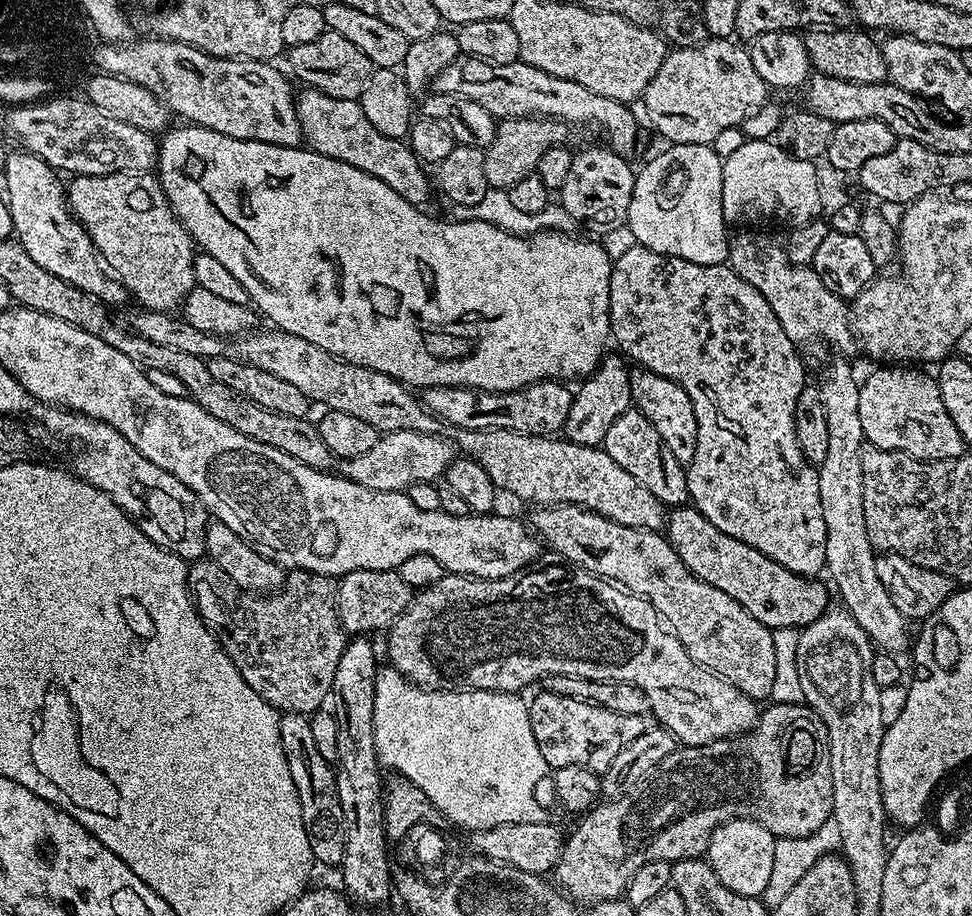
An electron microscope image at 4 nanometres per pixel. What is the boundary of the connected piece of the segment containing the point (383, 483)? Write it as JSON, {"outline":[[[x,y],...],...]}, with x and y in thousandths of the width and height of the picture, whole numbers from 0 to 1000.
{"outline":[[[422,469],[396,472],[377,496],[370,496],[368,500],[350,502],[349,519],[355,520],[360,526],[368,526],[368,531],[398,537],[419,537],[420,533],[427,528],[443,528],[460,516],[471,498],[466,481],[461,478],[456,480],[455,477],[453,474],[443,476]]]}

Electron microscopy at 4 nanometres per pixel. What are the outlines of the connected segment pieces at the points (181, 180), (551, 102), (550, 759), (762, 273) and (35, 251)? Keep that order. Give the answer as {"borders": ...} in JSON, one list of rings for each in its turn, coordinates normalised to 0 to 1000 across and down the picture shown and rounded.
{"borders":[[[[205,138],[185,139],[189,140],[178,139],[170,143],[163,153],[163,195],[167,207],[199,263],[209,275],[224,282],[224,286],[228,286],[228,290],[233,290],[233,295],[245,303],[245,308],[254,317],[262,340],[269,346],[277,345],[287,361],[307,365],[307,369],[315,369],[315,373],[323,373],[323,378],[331,378],[331,382],[348,391],[403,410],[424,426],[471,421],[524,428],[539,424],[542,419],[552,419],[556,415],[590,417],[608,410],[621,392],[621,379],[628,376],[630,365],[630,353],[626,346],[626,303],[630,300],[631,285],[620,265],[613,263],[612,266],[597,258],[583,258],[580,251],[530,258],[528,253],[516,251],[504,242],[485,238],[465,240],[460,245],[457,240],[439,236],[435,226],[418,221],[418,216],[401,207],[395,197],[373,188],[367,181],[357,180],[348,172],[333,170],[330,166],[319,168],[313,159],[295,162],[264,153],[237,151]]],[[[474,59],[449,82],[447,96],[450,100],[484,107],[514,131],[563,129],[584,138],[610,135],[621,143],[624,160],[643,172],[650,172],[658,153],[658,135],[643,110],[611,103],[611,98],[603,98],[603,94],[595,94],[595,90],[582,85],[570,85],[570,81],[562,81],[562,76],[553,76],[536,64],[524,70],[505,70]]],[[[556,753],[543,769],[545,793],[558,819],[558,828],[565,840],[578,836],[603,836],[609,843],[620,844],[636,828],[636,823],[652,806],[665,801],[669,793],[668,783],[664,779],[632,779],[619,771],[607,766],[595,766],[595,762],[578,762],[574,758]]],[[[765,251],[762,258],[754,257],[749,267],[748,287],[760,299],[788,330],[792,330],[792,338],[805,352],[805,360],[820,378],[827,376],[844,376],[853,371],[856,376],[868,376],[874,371],[874,336],[865,324],[859,323],[850,312],[846,312],[846,303],[834,290],[815,288],[808,267],[782,253]]],[[[20,165],[10,167],[4,175],[4,210],[8,213],[6,222],[12,235],[15,261],[20,262],[27,277],[31,277],[31,282],[43,290],[43,295],[64,303],[69,310],[83,314],[112,334],[131,329],[131,314],[105,291],[103,276],[91,258],[91,252],[70,226],[68,205],[58,184],[34,166]]]]}

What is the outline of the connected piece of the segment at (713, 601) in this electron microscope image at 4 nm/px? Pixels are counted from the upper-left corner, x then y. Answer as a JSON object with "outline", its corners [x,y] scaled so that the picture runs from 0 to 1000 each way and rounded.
{"outline":[[[593,550],[556,552],[550,558],[547,568],[545,567],[546,575],[556,576],[555,584],[564,588],[565,596],[574,606],[581,607],[576,609],[585,617],[602,620],[612,629],[619,629],[631,638],[645,642],[653,651],[665,653],[679,670],[684,682],[695,691],[695,695],[702,701],[710,718],[714,718],[714,723],[718,723],[723,729],[729,729],[776,765],[786,766],[791,763],[797,738],[795,687],[780,679],[780,675],[776,675],[776,670],[755,657],[751,648],[743,648],[739,640],[730,640],[730,635],[722,635],[722,631],[715,629],[706,618],[706,614],[698,609],[698,605],[691,599],[691,593],[679,581],[652,579],[605,555],[596,555]]]}

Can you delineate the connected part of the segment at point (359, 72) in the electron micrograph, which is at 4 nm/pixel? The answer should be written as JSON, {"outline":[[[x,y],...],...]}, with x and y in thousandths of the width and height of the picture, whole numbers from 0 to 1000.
{"outline":[[[334,34],[321,46],[311,46],[309,50],[296,52],[296,70],[300,73],[299,82],[313,91],[318,97],[335,103],[345,109],[369,110],[372,98],[381,85],[385,71],[364,46],[356,46],[352,37]]]}

